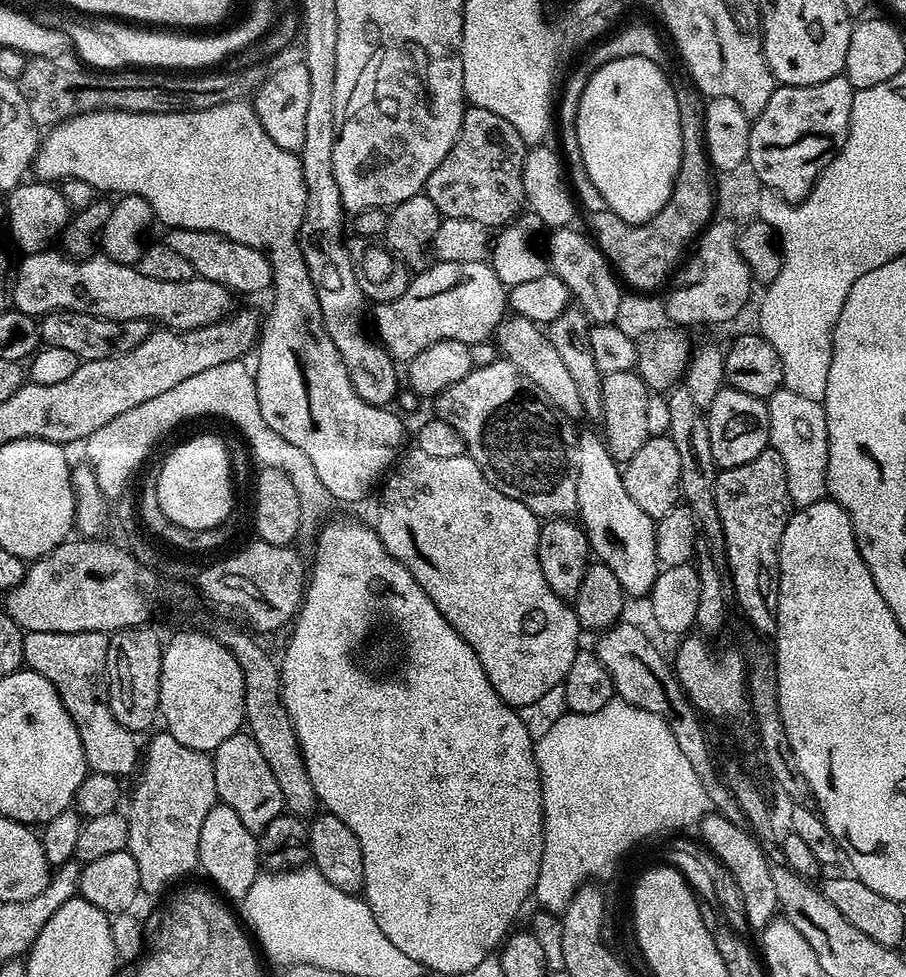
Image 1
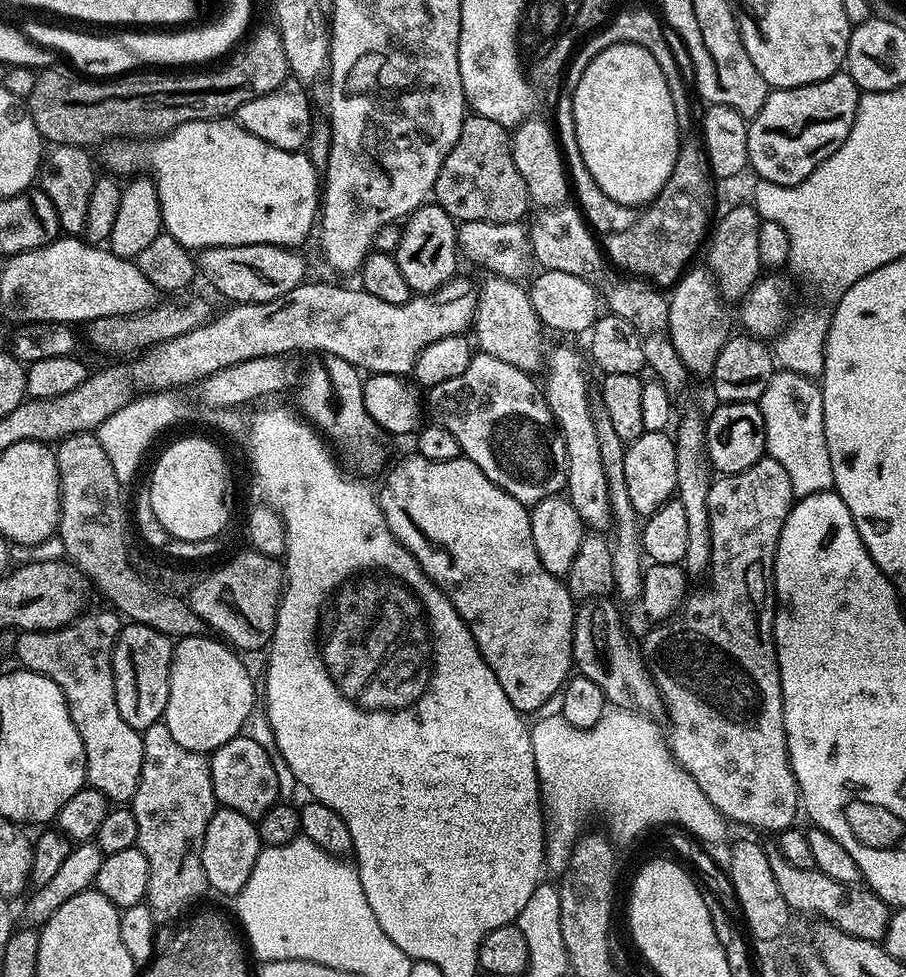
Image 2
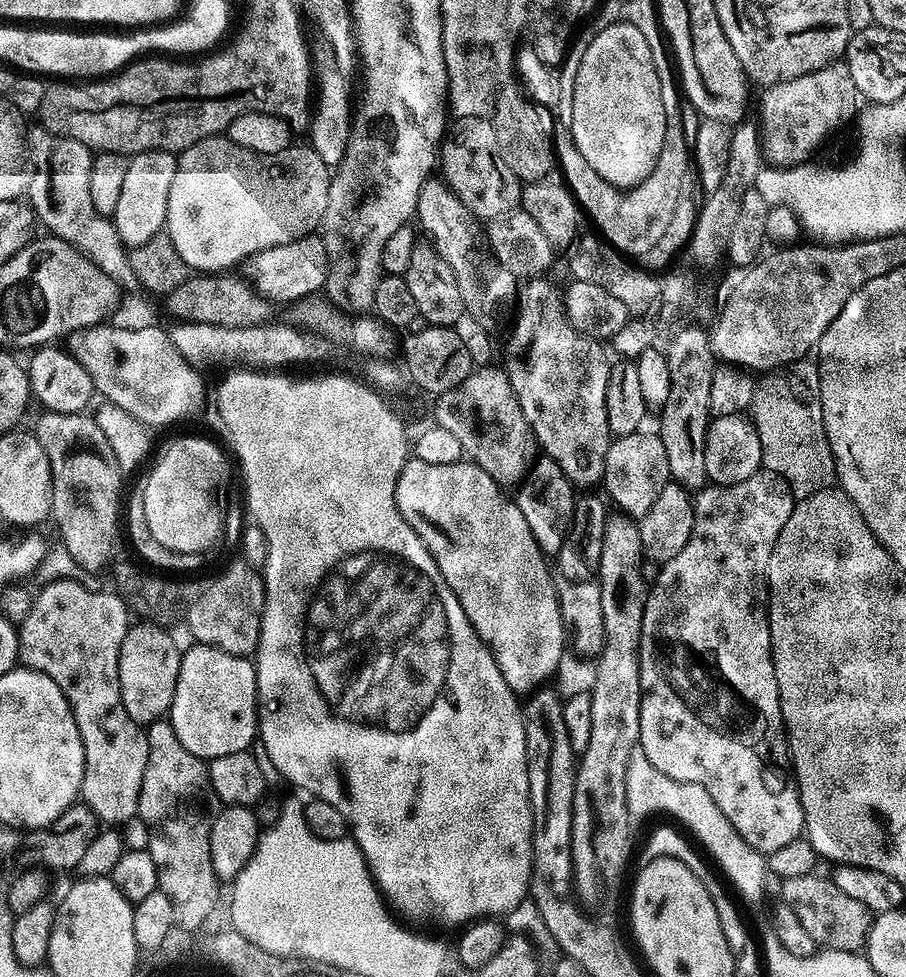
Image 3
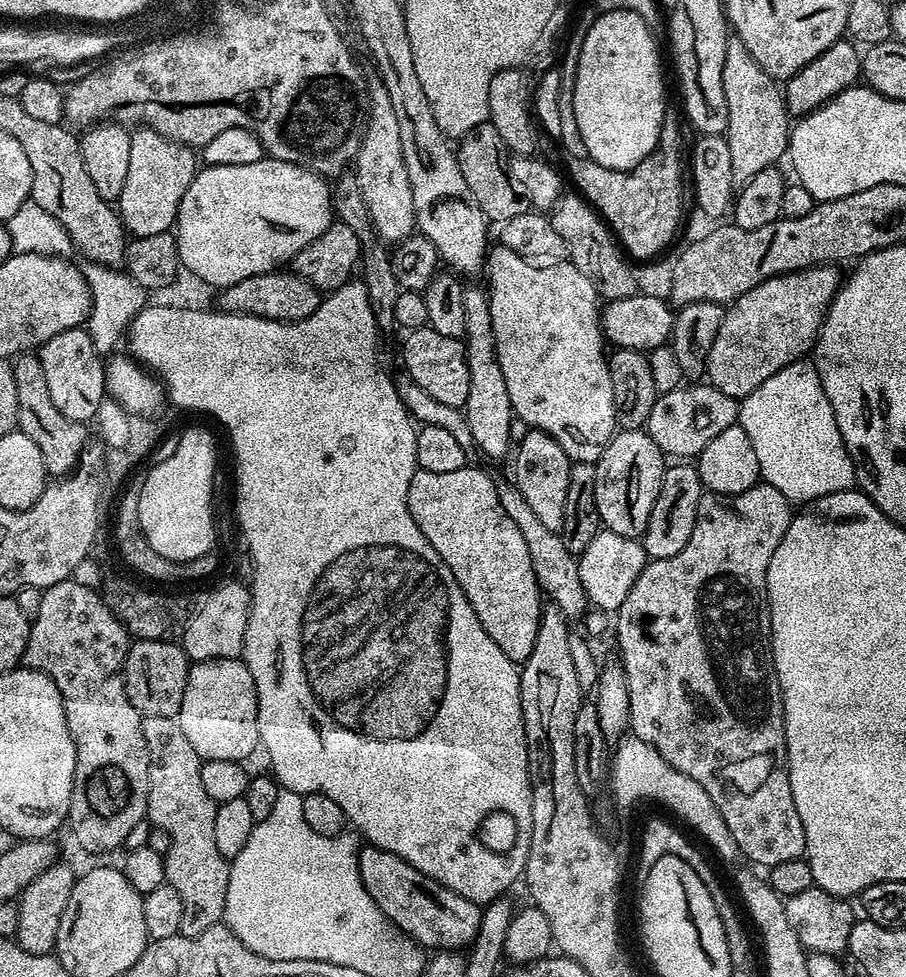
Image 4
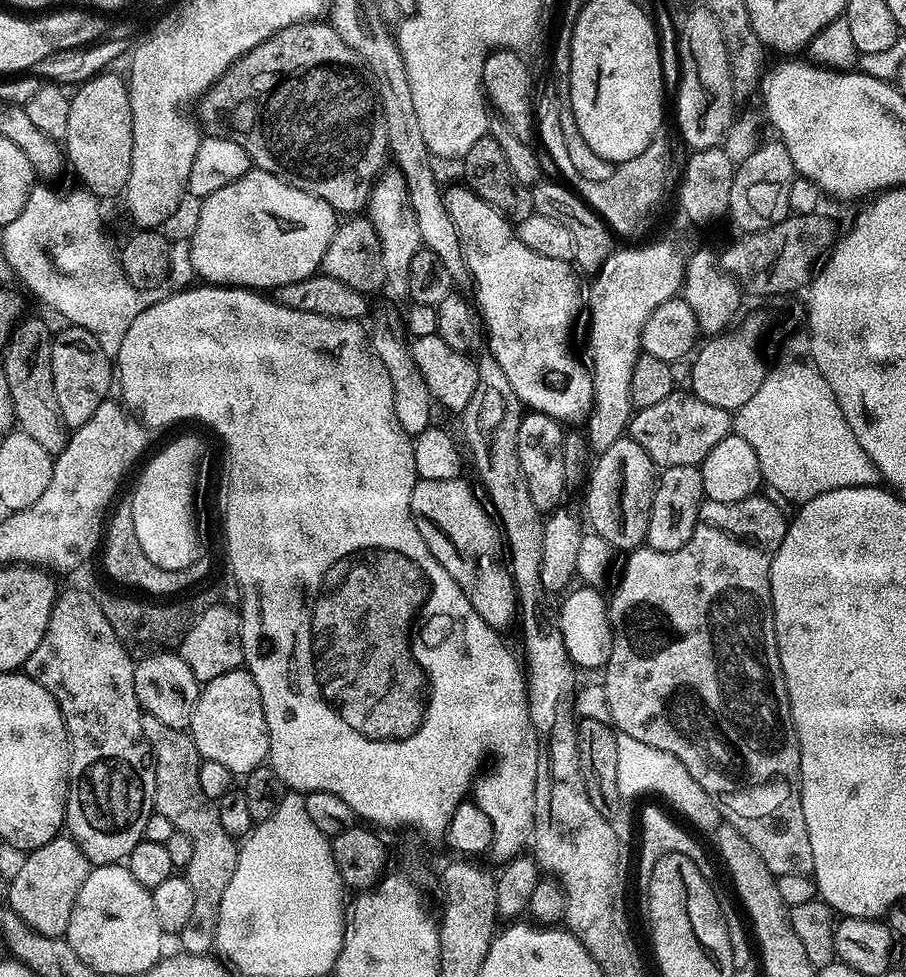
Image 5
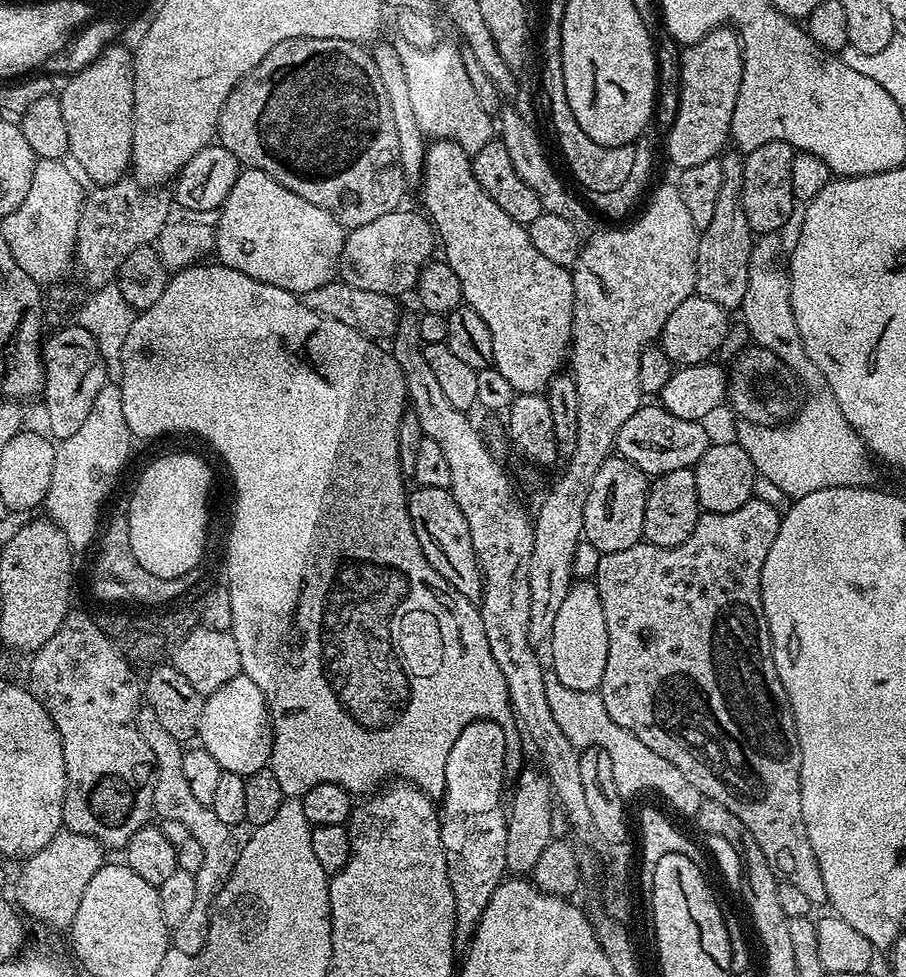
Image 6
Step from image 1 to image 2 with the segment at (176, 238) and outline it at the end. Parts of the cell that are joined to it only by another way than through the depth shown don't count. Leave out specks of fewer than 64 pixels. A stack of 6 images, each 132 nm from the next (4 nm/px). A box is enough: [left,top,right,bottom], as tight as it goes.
[198,244,305,304]

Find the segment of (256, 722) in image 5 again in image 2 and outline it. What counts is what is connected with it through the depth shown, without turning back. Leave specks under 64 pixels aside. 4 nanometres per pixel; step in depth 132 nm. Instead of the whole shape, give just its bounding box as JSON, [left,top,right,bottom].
[162,634,258,754]

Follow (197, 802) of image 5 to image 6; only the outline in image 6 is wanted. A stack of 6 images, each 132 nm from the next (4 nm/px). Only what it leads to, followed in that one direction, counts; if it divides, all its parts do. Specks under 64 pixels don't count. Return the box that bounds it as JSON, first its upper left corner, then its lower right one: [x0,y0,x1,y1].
[136,706,241,954]

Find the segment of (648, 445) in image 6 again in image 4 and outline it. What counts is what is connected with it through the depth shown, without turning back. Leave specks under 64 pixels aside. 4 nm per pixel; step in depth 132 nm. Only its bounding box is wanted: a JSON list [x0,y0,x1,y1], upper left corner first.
[646,382,740,458]

